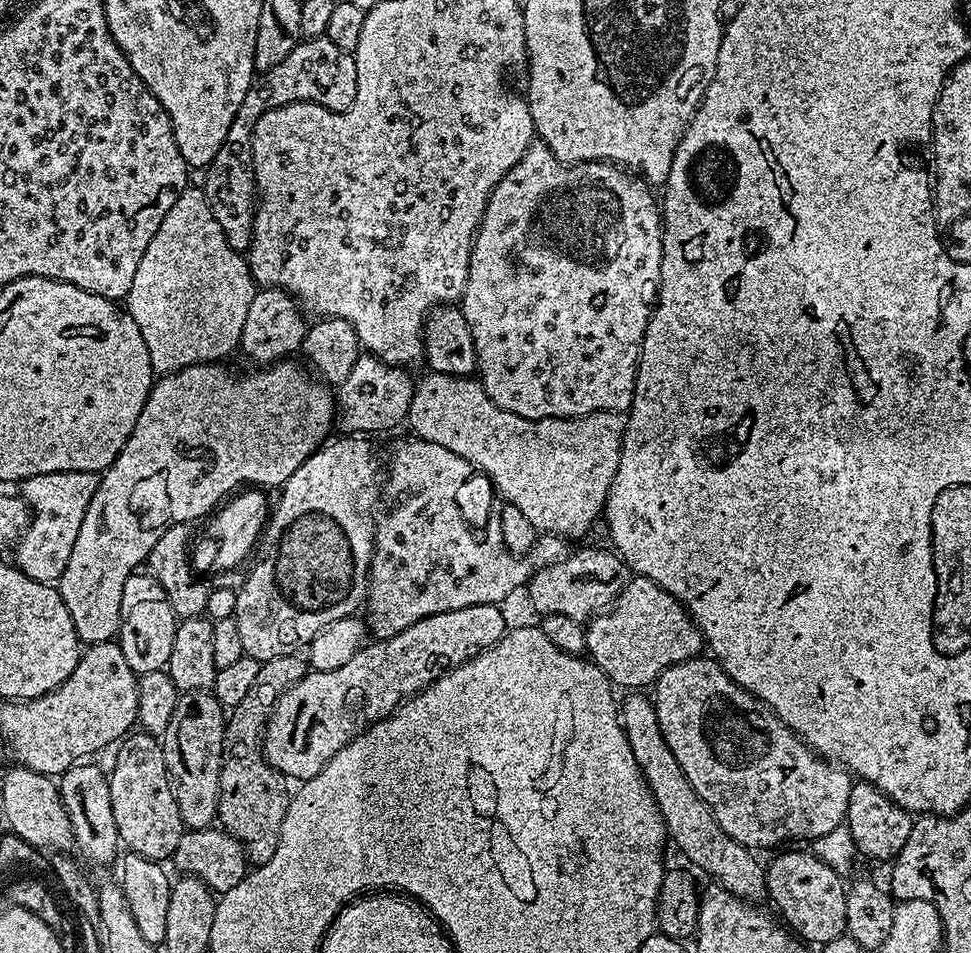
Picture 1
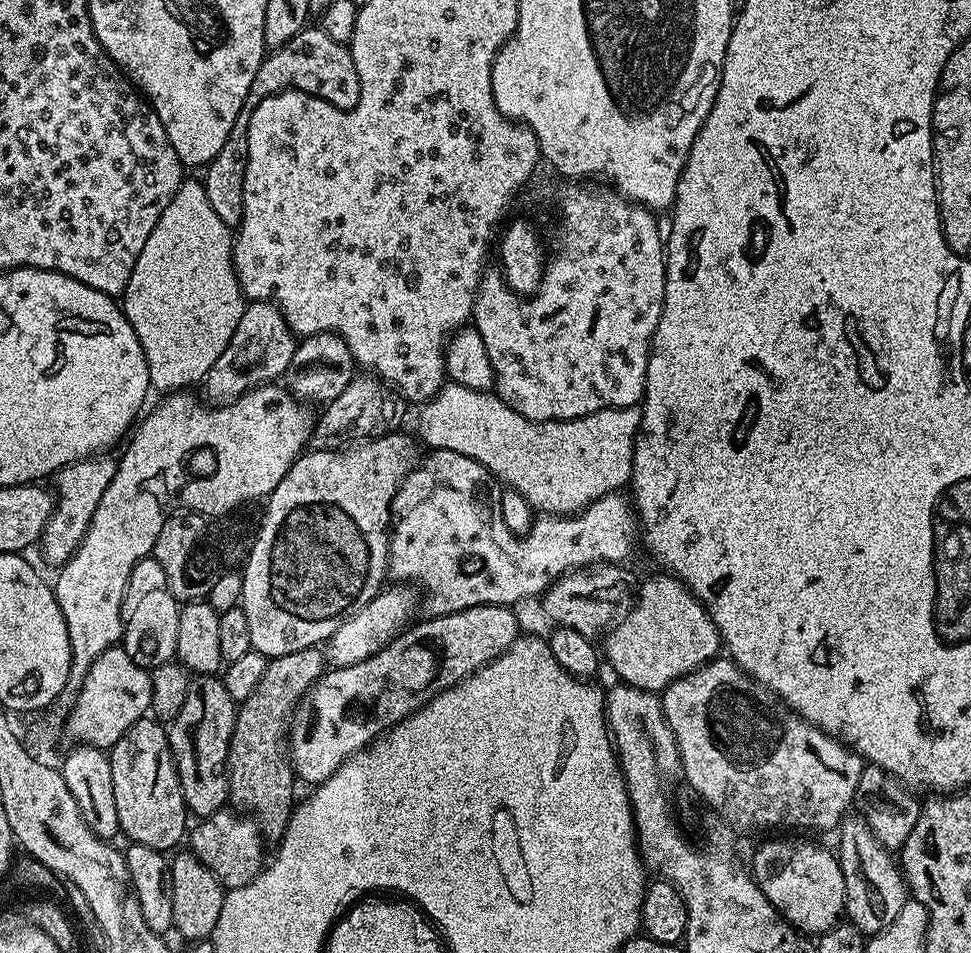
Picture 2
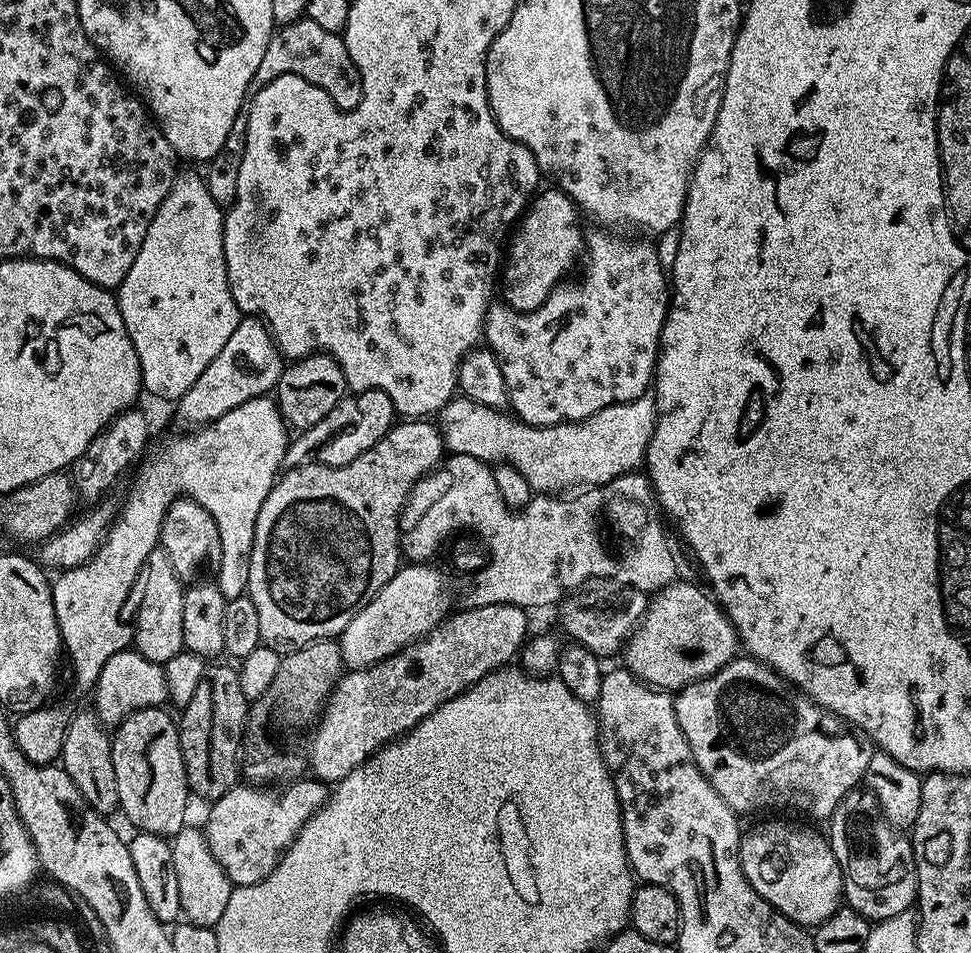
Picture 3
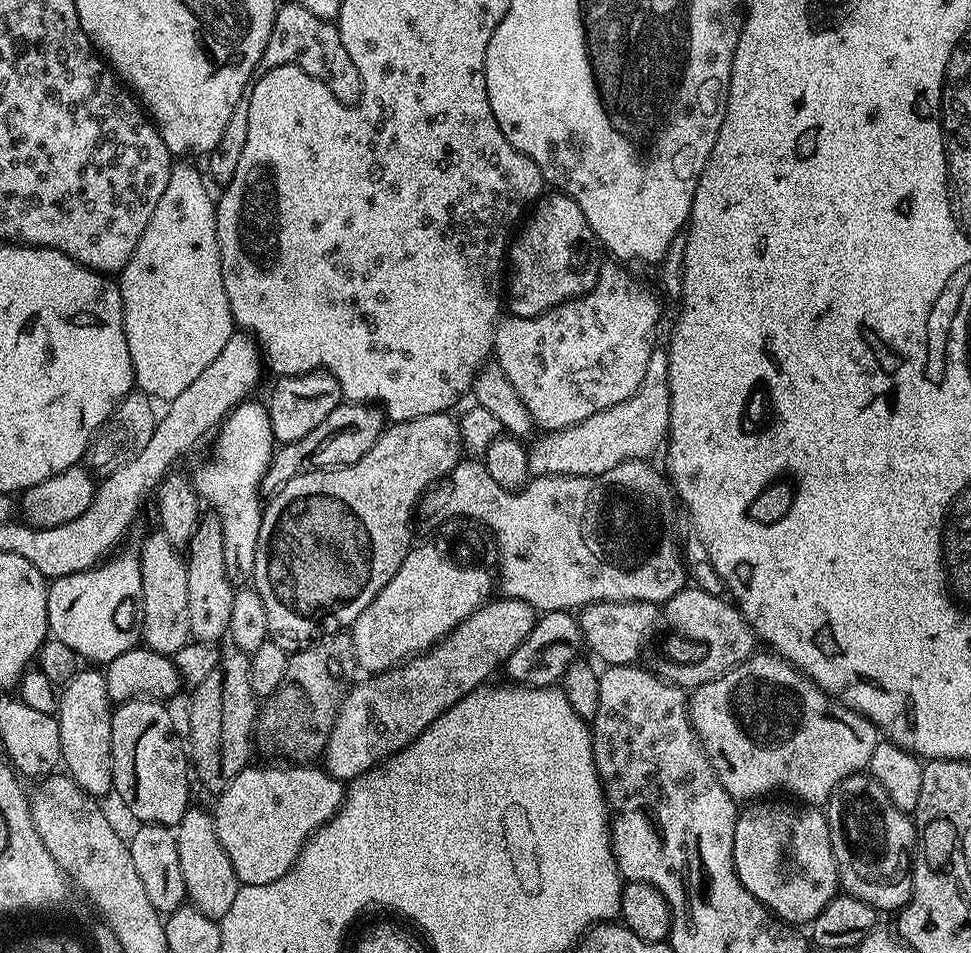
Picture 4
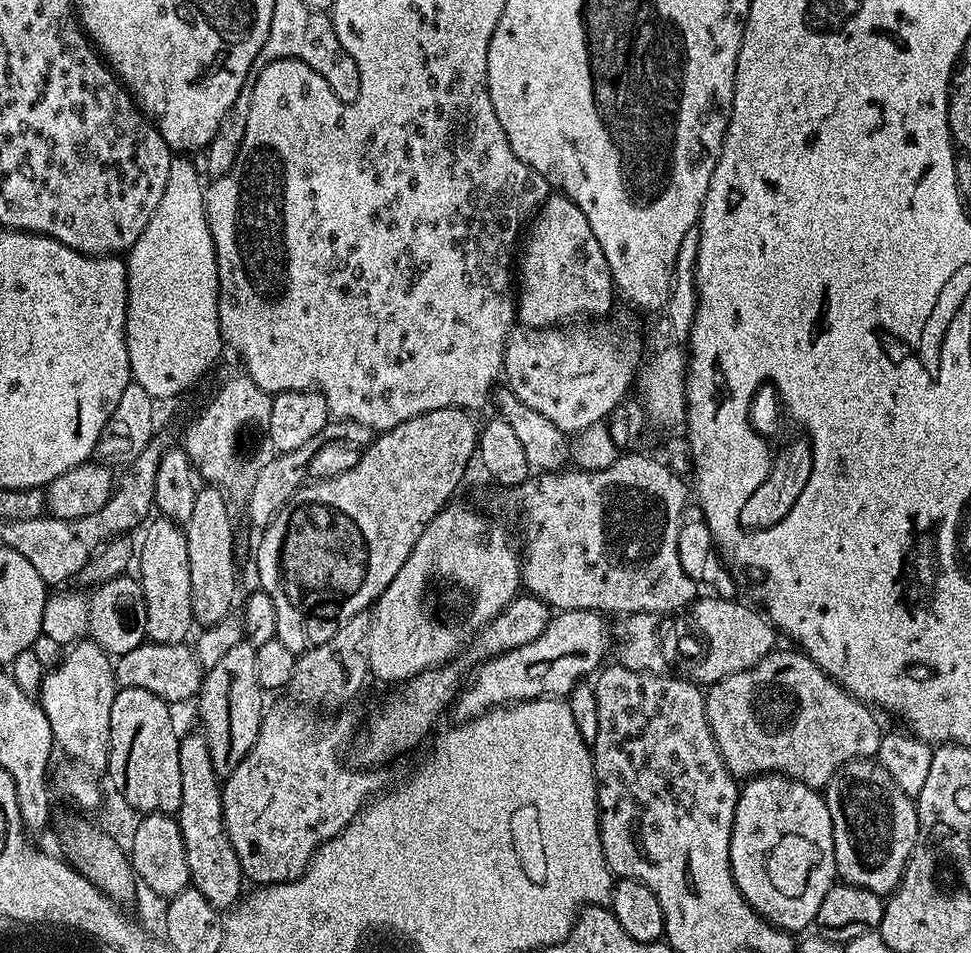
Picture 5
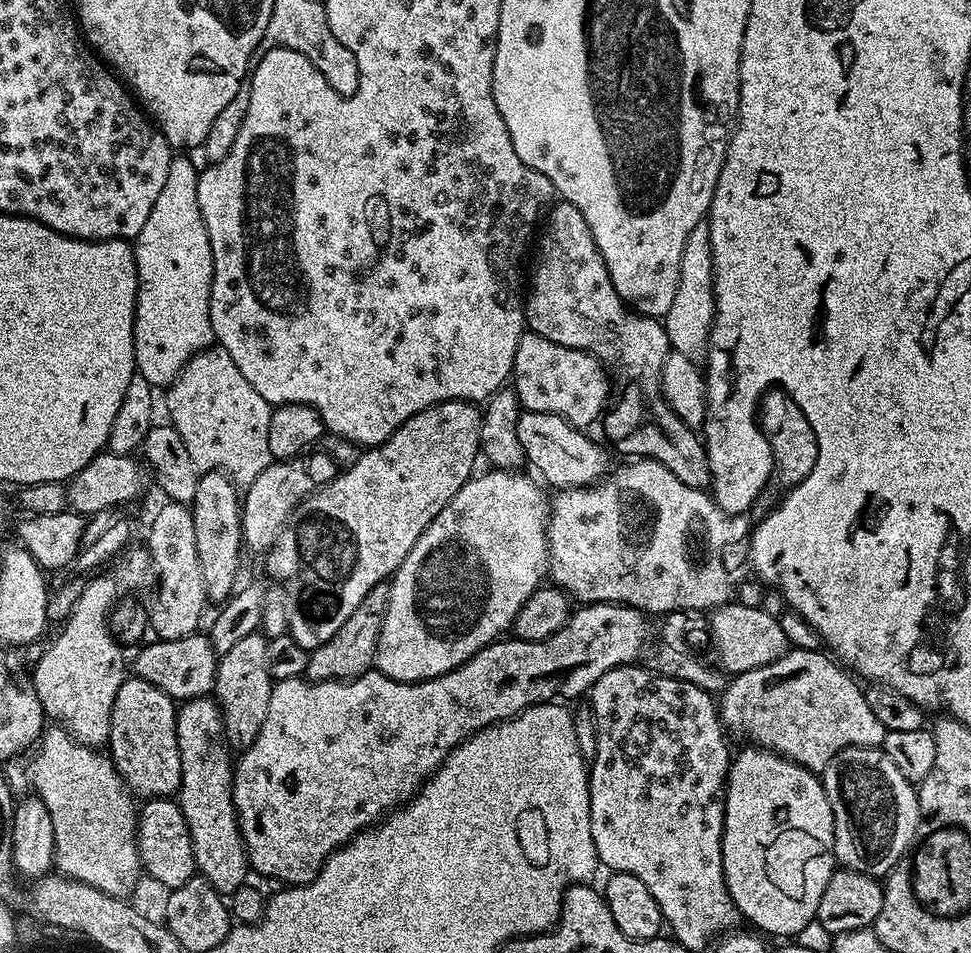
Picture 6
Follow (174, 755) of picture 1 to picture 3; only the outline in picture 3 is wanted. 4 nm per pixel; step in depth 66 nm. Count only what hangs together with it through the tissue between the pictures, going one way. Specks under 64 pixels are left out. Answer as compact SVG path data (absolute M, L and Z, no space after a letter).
M228 664L205 667L202 682L194 690L194 698L183 708L179 717L182 758L188 775L188 786L205 802L222 798L236 787L242 772L242 741L244 724L248 721L250 701L242 694L240 673Z

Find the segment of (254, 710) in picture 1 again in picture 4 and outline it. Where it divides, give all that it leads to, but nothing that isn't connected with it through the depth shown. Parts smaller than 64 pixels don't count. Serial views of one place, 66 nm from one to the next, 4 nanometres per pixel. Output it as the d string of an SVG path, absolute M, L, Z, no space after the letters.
M344 630L291 653L282 686L278 686L278 690L259 705L254 729L255 747L259 751L261 748L268 758L315 761L315 756L317 759L328 745L328 736L336 724L340 704L348 694L350 682L357 679L356 672L358 665L352 637Z

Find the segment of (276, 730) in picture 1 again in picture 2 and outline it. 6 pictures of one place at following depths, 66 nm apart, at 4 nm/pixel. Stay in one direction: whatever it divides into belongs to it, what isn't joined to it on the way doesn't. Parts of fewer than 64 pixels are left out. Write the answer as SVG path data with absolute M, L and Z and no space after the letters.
M502 604L474 606L458 610L454 614L424 618L421 621L421 624L413 623L405 628L386 647L378 650L378 654L362 662L354 662L354 666L329 667L313 684L308 695L296 705L286 748L290 753L295 775L303 783L305 780L308 786L315 786L326 782L355 752L365 751L376 737L383 736L393 724L402 722L432 697L452 688L502 655L520 632L513 609Z

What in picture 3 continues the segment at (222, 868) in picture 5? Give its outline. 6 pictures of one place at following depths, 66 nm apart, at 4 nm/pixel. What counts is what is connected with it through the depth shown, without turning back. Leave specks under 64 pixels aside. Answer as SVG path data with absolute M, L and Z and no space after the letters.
M185 826L177 836L171 837L170 843L174 854L174 874L178 874L178 894L182 894L183 919L203 928L215 928L230 902L234 887L226 870L222 870L214 854L210 854L210 846L199 827Z

